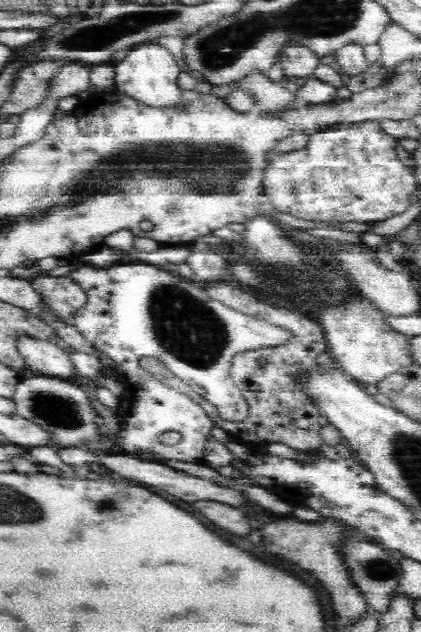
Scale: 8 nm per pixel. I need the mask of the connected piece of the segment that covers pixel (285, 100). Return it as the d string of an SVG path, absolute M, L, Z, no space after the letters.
M253 74L247 81L241 83L237 90L248 89L254 93L257 103L255 110L273 111L274 108L297 106L294 95L288 92L282 84L272 82L267 75L261 74L257 77L257 74Z

